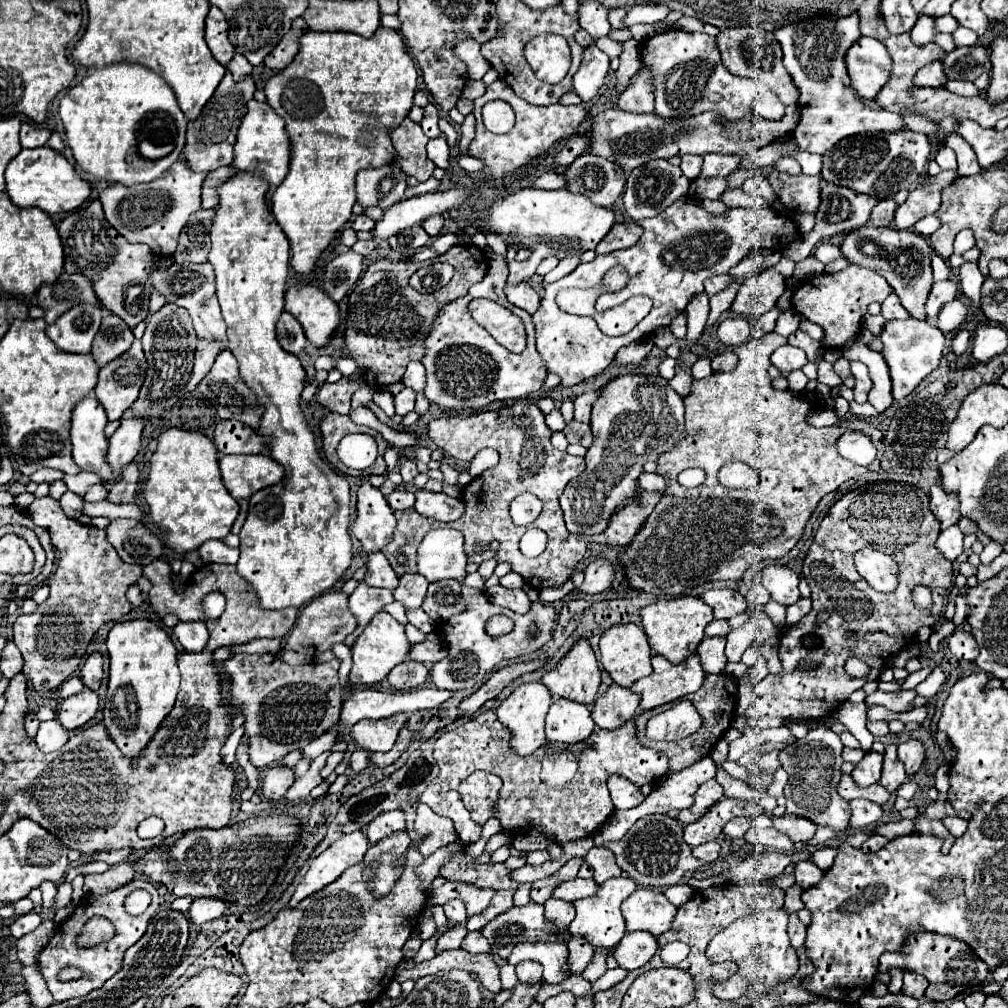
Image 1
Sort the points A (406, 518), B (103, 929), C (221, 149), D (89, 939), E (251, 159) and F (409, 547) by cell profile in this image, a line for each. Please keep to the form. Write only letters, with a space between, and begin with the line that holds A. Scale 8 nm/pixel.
A F
B D
C
E

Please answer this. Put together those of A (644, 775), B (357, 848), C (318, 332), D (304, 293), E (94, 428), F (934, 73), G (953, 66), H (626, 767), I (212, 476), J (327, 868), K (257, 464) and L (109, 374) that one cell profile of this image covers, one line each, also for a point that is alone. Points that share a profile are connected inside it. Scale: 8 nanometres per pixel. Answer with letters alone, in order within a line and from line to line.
A H
B J
C D
E
F
G
I
K
L

